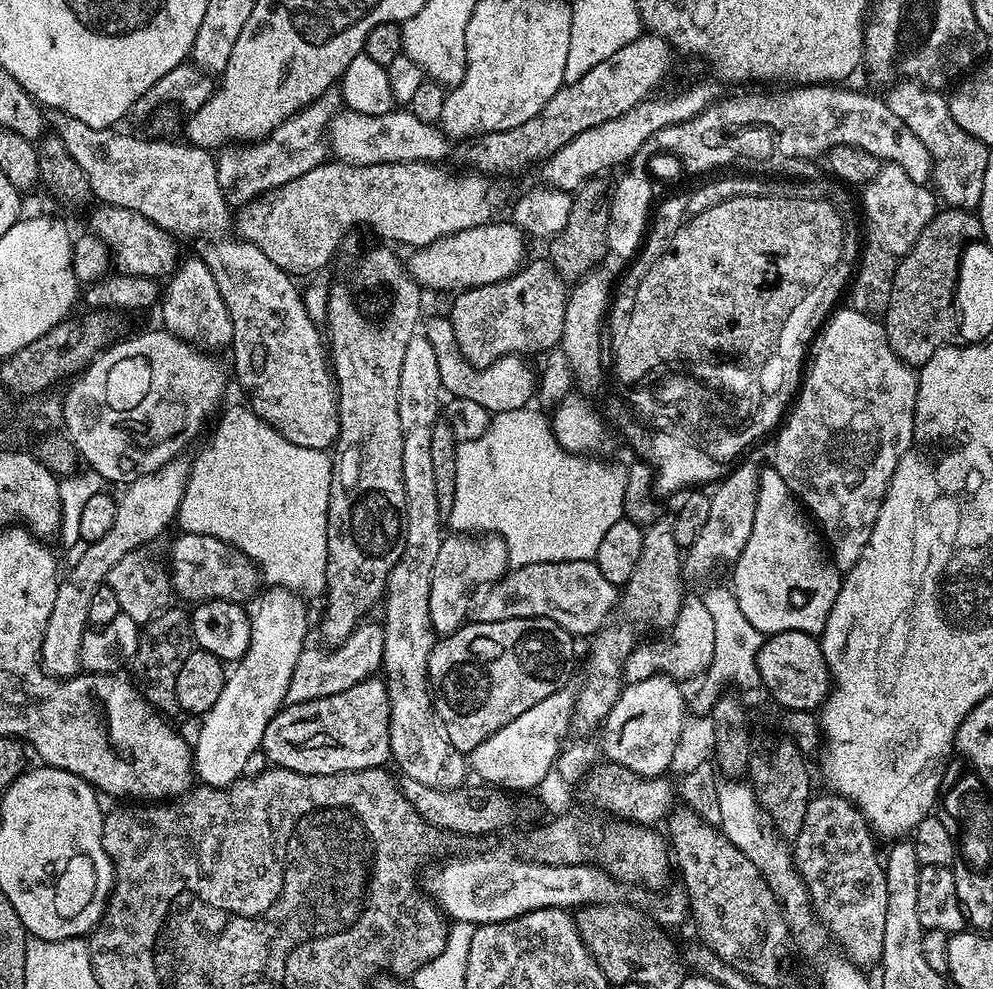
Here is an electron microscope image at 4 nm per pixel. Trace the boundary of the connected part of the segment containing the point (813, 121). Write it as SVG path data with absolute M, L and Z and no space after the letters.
M808 82L805 88L788 88L785 92L765 92L764 90L753 91L756 100L752 100L752 108L748 108L748 120L764 120L762 129L767 130L774 137L780 152L784 156L797 156L800 160L808 160L811 156L820 156L831 153L835 144L853 144L864 150L873 150L884 140L885 161L902 166L904 170L915 180L924 182L933 175L933 158L930 150L923 144L921 138L914 134L906 126L902 118L898 118L893 110L887 106L884 98L868 96L864 92L855 92L848 86L837 86L832 82Z

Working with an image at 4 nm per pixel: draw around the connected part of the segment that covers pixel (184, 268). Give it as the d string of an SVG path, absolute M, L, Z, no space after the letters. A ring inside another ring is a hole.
M202 258L195 259L181 259L175 272L167 277L166 287L158 304L158 311L160 310L160 316L164 319L163 331L172 333L188 344L195 344L201 350L227 349L232 343L232 323L226 310L226 302L218 292L218 282L214 282L214 274L210 274L208 263Z

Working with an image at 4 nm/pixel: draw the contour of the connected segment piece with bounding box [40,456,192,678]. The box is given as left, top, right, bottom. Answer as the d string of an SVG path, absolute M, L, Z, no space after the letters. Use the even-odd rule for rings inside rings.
M179 456L174 459L172 459L170 462L166 464L164 467L160 467L158 470L154 472L154 474L146 474L141 476L140 478L136 480L132 480L129 485L127 485L123 489L123 496L121 496L117 499L117 506L114 514L114 523L110 525L110 530L105 534L102 539L100 540L93 540L91 543L87 545L88 548L85 550L84 553L81 554L80 557L76 560L76 565L73 566L72 569L69 570L68 573L63 573L62 579L57 583L56 585L56 597L54 598L54 610L50 610L50 622L46 622L46 630L42 634L42 638L40 639L40 666L44 669L45 672L48 673L50 676L55 676L57 678L67 678L70 676L75 676L77 673L81 671L80 666L80 647L82 646L82 638L84 637L84 633L86 631L87 627L87 621L88 621L88 614L90 610L90 602L94 598L94 594L96 592L99 592L102 585L107 581L108 574L110 570L114 570L114 566L118 566L118 562L122 562L122 558L126 558L127 556L131 556L133 554L139 553L141 551L140 548L143 546L143 544L148 544L151 542L151 540L156 540L159 538L160 535L163 534L164 531L168 528L168 523L171 525L173 523L173 520L176 517L176 512L180 508L181 500L182 500L182 494L185 493L185 486L188 484L188 478L190 474L190 467L191 467L191 459L188 457L186 459L186 456Z

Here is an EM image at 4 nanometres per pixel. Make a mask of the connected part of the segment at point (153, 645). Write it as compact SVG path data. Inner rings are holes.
M169 606L164 611L157 612L149 624L139 629L136 652L130 661L130 676L140 695L160 714L177 711L175 679L178 670L182 669L182 664L194 649L189 613L176 607Z

